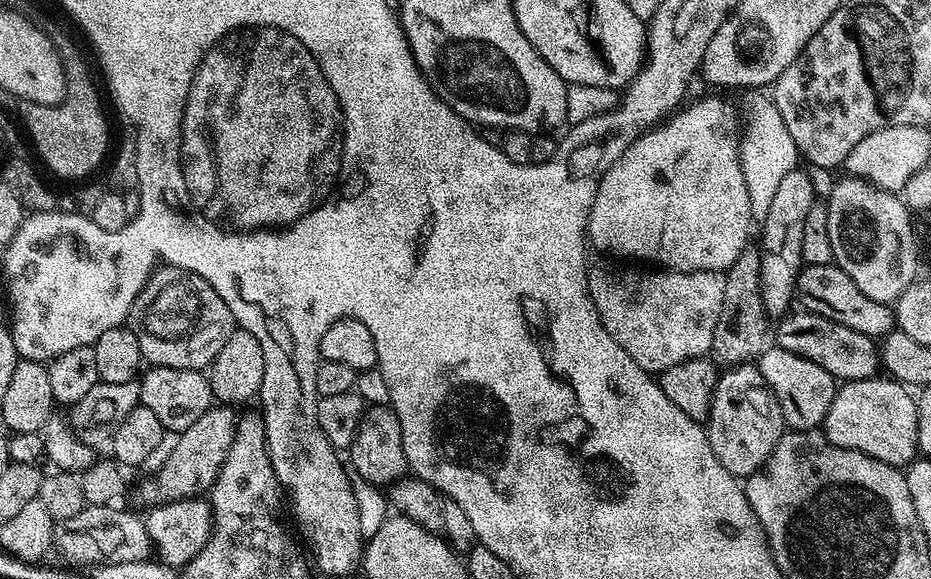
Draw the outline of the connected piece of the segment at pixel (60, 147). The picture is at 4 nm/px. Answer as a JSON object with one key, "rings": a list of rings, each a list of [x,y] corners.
{"rings":[[[53,31],[51,33],[52,38],[52,44],[56,47],[56,52],[58,55],[60,55],[60,61],[62,62],[62,66],[64,67],[64,98],[60,101],[58,104],[29,104],[25,103],[23,105],[24,108],[20,112],[20,116],[22,119],[24,119],[24,128],[23,131],[26,133],[28,131],[28,136],[30,139],[32,139],[32,144],[34,147],[36,147],[36,152],[38,155],[40,155],[40,160],[42,163],[45,164],[46,167],[49,168],[50,171],[53,172],[56,176],[61,176],[64,180],[76,180],[72,182],[80,182],[83,181],[85,178],[83,176],[88,176],[91,174],[92,171],[95,170],[96,167],[99,166],[100,163],[105,160],[106,157],[109,155],[108,152],[108,120],[106,117],[104,117],[104,108],[102,105],[100,105],[100,96],[98,93],[96,93],[96,84],[94,81],[92,81],[92,76],[90,73],[88,73],[88,64],[86,61],[83,60],[82,57],[80,57],[80,52],[78,49],[76,49],[76,44],[74,41],[71,40],[68,36],[63,36],[60,32]]]}

